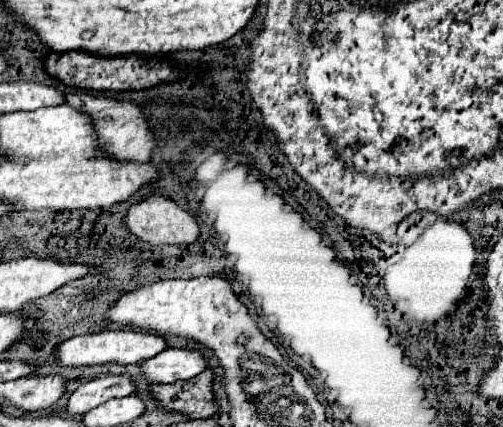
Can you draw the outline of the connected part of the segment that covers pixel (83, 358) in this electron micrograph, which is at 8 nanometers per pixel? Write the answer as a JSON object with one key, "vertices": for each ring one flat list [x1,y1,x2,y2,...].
{"vertices":[[101,331,93,335,79,335,71,337,57,349,57,359,61,365,67,367,79,367,79,365,99,365,99,363,119,363,119,365,131,365,145,359,151,359,153,355,159,355,169,345,165,337,155,333,143,333,143,331]]}

